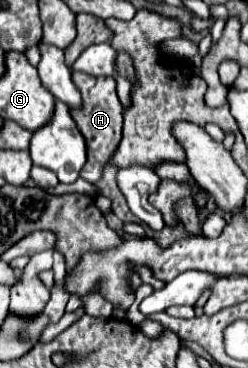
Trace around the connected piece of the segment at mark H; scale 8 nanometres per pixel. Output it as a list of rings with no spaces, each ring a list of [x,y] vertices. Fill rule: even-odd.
[[[72,73],[74,85],[82,93],[82,109],[72,109],[72,117],[80,129],[80,133],[86,139],[88,147],[88,161],[82,167],[80,177],[88,183],[96,183],[102,179],[102,171],[108,165],[110,157],[114,155],[114,149],[118,149],[118,141],[122,139],[122,103],[116,95],[116,81],[114,77],[92,77],[86,73]]]

